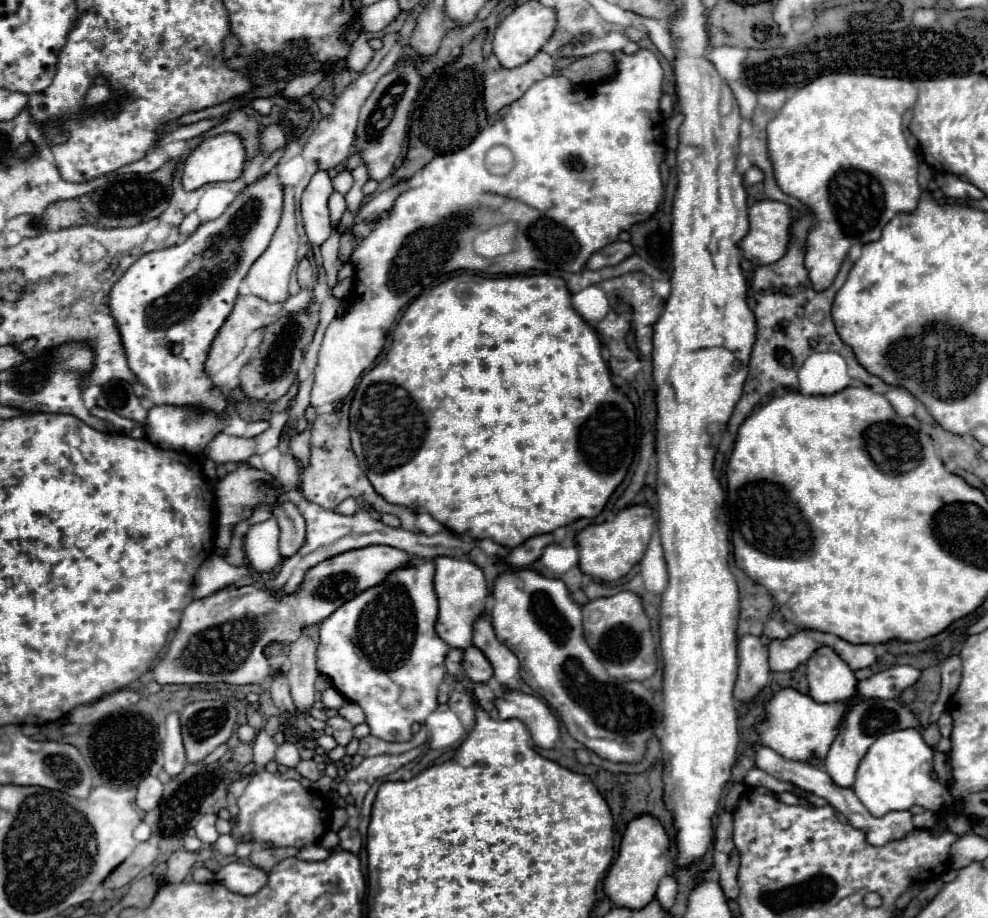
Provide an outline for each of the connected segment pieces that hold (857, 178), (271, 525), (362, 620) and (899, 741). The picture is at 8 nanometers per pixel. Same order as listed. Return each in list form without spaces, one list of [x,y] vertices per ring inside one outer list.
[[[829,73],[829,75],[823,75],[823,77],[817,77],[815,81],[811,81],[809,85],[805,85],[803,89],[799,89],[783,107],[781,111],[775,115],[775,119],[769,121],[767,125],[767,135],[769,135],[769,157],[773,161],[773,167],[775,167],[775,179],[777,179],[777,185],[779,189],[783,189],[783,193],[799,199],[801,203],[805,203],[813,213],[815,213],[815,219],[817,219],[817,227],[813,227],[809,231],[809,237],[807,237],[807,253],[805,253],[805,267],[809,269],[809,277],[811,277],[811,283],[817,291],[823,291],[827,289],[843,259],[845,259],[845,253],[849,251],[849,247],[853,243],[871,243],[871,241],[877,241],[881,237],[881,229],[897,215],[897,213],[911,213],[917,203],[919,203],[919,197],[921,197],[921,187],[917,183],[917,169],[919,169],[919,155],[907,145],[905,137],[903,137],[903,127],[901,127],[901,121],[903,121],[903,113],[913,107],[917,99],[917,89],[913,85],[913,81],[909,79],[899,79],[899,77],[877,77],[877,75],[857,75],[857,73]]]
[[[273,517],[269,521],[255,523],[249,527],[245,535],[245,555],[255,571],[269,573],[279,565],[281,555],[277,549],[277,539],[279,527]]]
[[[419,561],[417,565],[403,565],[395,571],[391,571],[387,575],[387,579],[371,589],[365,589],[363,593],[359,593],[355,599],[343,603],[331,617],[327,617],[321,627],[319,627],[319,647],[317,647],[317,669],[319,673],[325,673],[331,677],[333,687],[349,701],[357,703],[363,707],[365,715],[367,715],[367,725],[371,729],[371,735],[379,737],[379,739],[387,739],[387,741],[409,741],[411,739],[411,725],[413,723],[423,723],[435,709],[437,709],[437,687],[443,681],[445,675],[445,655],[449,651],[449,645],[435,633],[435,619],[437,619],[437,597],[433,591],[433,573],[435,573],[435,565],[431,561]]]
[[[917,729],[891,731],[879,737],[861,759],[853,791],[859,797],[859,801],[877,817],[885,815],[887,811],[901,811],[913,805],[921,805],[937,813],[943,807],[951,805],[955,797],[951,797],[947,785],[931,777],[931,771],[933,771],[933,751],[923,741],[919,731]]]

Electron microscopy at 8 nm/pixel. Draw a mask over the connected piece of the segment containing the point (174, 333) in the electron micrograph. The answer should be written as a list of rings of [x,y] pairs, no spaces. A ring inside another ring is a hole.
[[[269,173],[257,179],[253,185],[247,185],[245,191],[227,207],[221,217],[199,225],[197,231],[185,243],[139,257],[113,285],[109,293],[111,317],[115,319],[115,325],[119,329],[129,369],[143,385],[145,399],[149,403],[193,407],[199,413],[215,415],[223,415],[227,411],[229,397],[205,373],[205,361],[209,357],[213,339],[219,335],[219,329],[233,311],[239,283],[247,275],[249,267],[257,261],[257,257],[267,249],[279,225],[281,207],[281,185],[275,173]],[[173,345],[181,345],[181,351],[173,353]]]

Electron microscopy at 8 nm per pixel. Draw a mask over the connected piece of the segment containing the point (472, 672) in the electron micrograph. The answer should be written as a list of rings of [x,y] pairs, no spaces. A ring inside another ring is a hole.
[[[467,647],[463,651],[463,673],[467,679],[471,679],[473,683],[487,683],[493,675],[493,667],[487,661],[487,657],[477,649],[477,647]]]

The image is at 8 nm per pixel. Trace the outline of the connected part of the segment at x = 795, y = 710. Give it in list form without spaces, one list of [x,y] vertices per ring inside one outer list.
[[[785,687],[765,703],[765,717],[757,723],[757,733],[761,743],[779,753],[783,759],[809,763],[811,757],[819,757],[823,761],[831,741],[837,737],[839,723],[846,710],[845,703],[815,703],[807,693]]]

